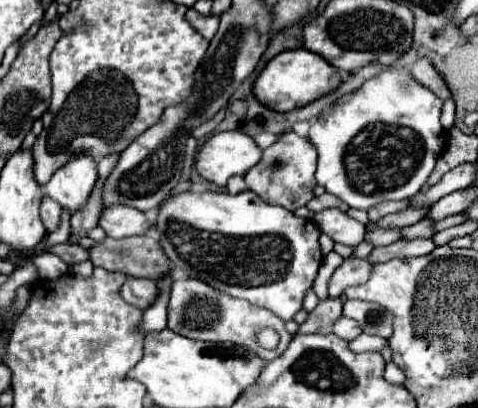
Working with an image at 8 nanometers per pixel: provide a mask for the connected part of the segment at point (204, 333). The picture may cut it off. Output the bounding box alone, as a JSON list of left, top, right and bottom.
[167,279,293,361]

